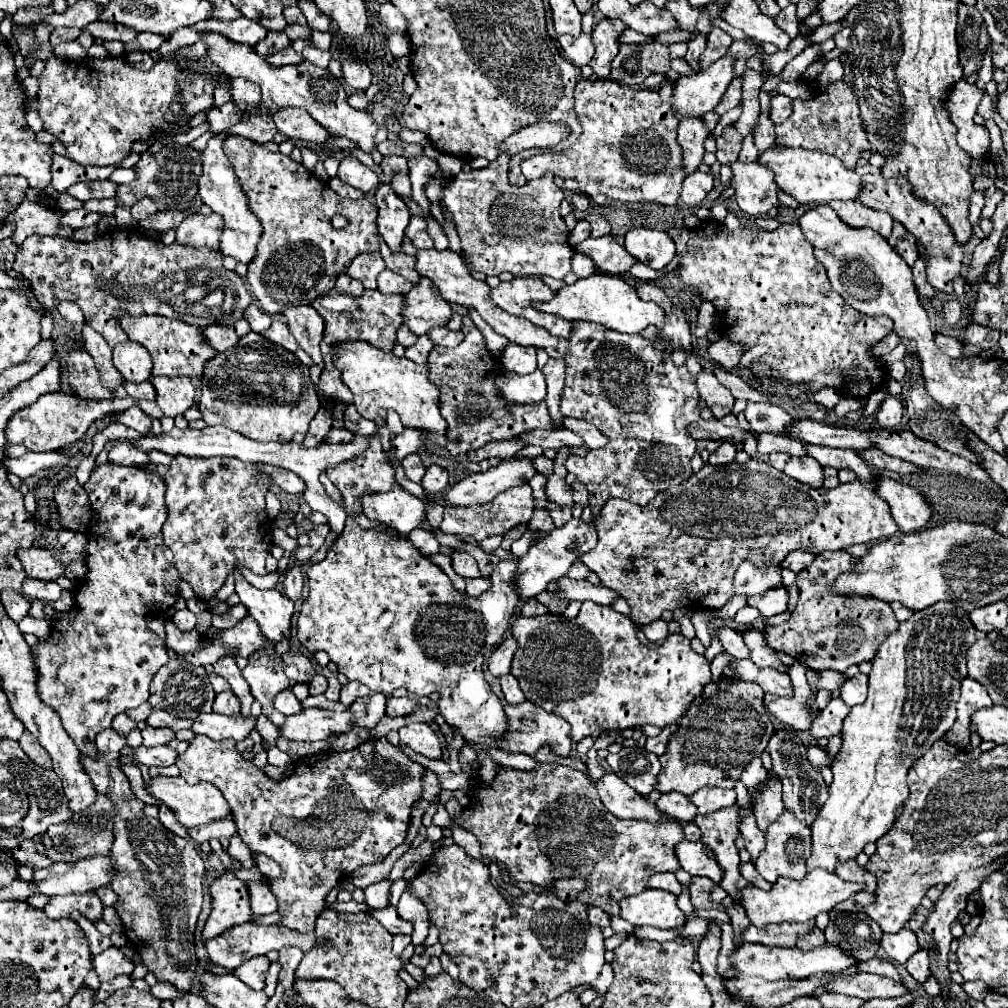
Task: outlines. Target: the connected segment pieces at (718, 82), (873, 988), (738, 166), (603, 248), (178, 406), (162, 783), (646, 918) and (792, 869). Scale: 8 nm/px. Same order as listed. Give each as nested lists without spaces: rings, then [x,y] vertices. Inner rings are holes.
[[[724,55],[712,67],[708,67],[708,71],[680,77],[680,81],[674,85],[672,101],[676,117],[682,119],[686,115],[704,115],[712,111],[734,79],[734,63],[734,57]]]
[[[860,973],[852,979],[844,979],[844,977],[834,979],[832,983],[826,985],[826,991],[854,995],[864,1001],[874,999],[874,997],[890,999],[890,997],[900,997],[900,995],[910,993],[904,983],[898,983],[898,981],[884,977],[884,975],[870,975],[870,973]]]
[[[734,161],[730,169],[730,185],[736,191],[736,201],[740,209],[746,215],[760,217],[778,205],[778,185],[774,183],[772,171],[768,171],[768,167],[760,167],[760,163]]]
[[[604,235],[598,239],[590,237],[574,249],[588,255],[604,275],[622,275],[638,263],[612,235]]]
[[[150,377],[150,383],[156,389],[156,403],[168,417],[182,415],[194,403],[194,387],[188,377]]]
[[[156,777],[150,779],[150,783],[146,785],[146,789],[150,791],[152,797],[156,797],[158,801],[162,801],[164,805],[168,805],[178,821],[186,827],[186,829],[194,829],[200,825],[208,825],[214,821],[220,821],[224,817],[230,815],[230,807],[224,801],[224,795],[220,795],[220,789],[212,783],[200,783],[200,785],[188,785],[184,777]]]
[[[646,889],[636,897],[620,901],[620,917],[632,925],[652,925],[676,929],[686,923],[686,915],[676,905],[676,895],[660,889]]]
[[[784,811],[778,821],[774,821],[768,831],[766,831],[766,849],[760,853],[760,859],[756,859],[756,869],[758,873],[770,881],[776,883],[778,877],[792,877],[792,879],[802,879],[806,875],[806,859],[810,855],[810,827],[804,821],[794,821],[792,811]]]

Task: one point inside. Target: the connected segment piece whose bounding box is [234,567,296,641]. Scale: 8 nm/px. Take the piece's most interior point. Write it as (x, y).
(272, 611)

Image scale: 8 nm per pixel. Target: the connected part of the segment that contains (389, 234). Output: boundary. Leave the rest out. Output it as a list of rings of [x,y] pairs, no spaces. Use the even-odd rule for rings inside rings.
[[[380,183],[376,189],[376,205],[378,205],[378,233],[386,239],[392,251],[400,251],[404,229],[408,227],[410,221],[408,205],[386,183]]]

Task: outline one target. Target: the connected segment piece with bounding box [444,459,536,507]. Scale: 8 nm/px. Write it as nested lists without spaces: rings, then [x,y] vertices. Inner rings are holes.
[[[508,459],[488,471],[466,475],[444,493],[448,507],[468,507],[492,501],[498,493],[528,483],[536,475],[530,459]]]

